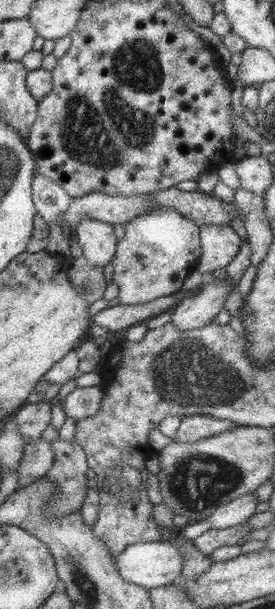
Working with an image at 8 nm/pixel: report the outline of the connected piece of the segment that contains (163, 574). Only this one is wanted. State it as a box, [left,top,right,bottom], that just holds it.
[116,539,184,588]

